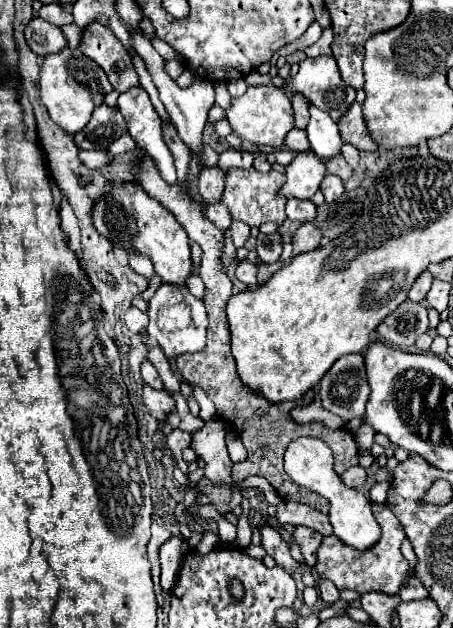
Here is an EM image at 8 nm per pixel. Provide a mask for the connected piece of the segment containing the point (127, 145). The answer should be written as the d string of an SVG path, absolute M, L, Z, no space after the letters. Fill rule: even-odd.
M122 135L120 139L114 141L114 145L108 145L108 155L122 155L132 149L136 149L136 143L128 135Z

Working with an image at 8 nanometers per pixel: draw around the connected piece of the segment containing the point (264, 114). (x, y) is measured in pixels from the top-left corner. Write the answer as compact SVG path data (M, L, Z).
M260 85L260 87L248 87L248 91L242 97L232 99L230 109L226 111L226 117L234 129L234 133L246 141L252 141L260 147L272 147L272 149L286 149L284 139L286 133L294 127L294 111L292 103L282 87L276 85Z

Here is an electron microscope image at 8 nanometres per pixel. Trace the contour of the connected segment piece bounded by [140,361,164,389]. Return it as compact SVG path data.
M144 361L144 363L142 363L142 367L140 367L140 375L142 375L144 383L148 383L150 387L154 387L154 389L164 389L160 375L156 373L156 369L152 367L150 361Z

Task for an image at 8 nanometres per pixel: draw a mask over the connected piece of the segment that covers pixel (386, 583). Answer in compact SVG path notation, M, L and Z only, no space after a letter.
M372 503L372 513L382 527L382 537L376 543L376 547L372 547L372 551L358 553L358 551L352 551L348 545L344 545L334 535L324 537L320 551L318 551L316 571L322 579L330 579L338 589L354 589L358 593L380 591L380 593L396 595L400 591L400 585L402 585L406 573L408 573L408 561L400 553L400 543L406 535L404 535L404 529L400 527L396 515L386 505Z

